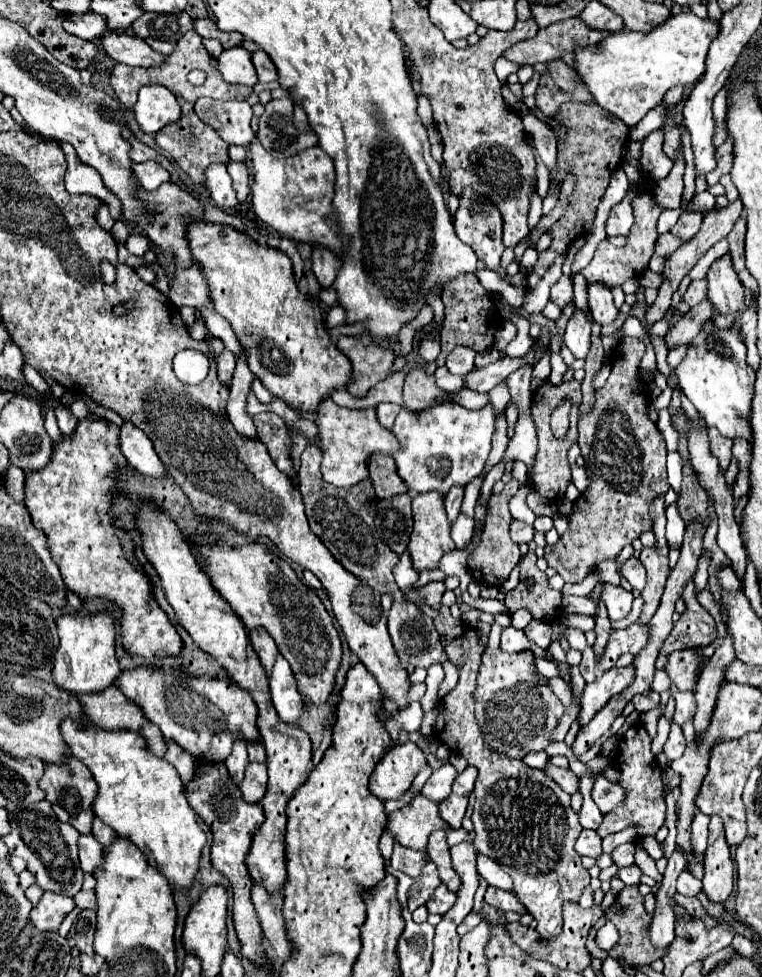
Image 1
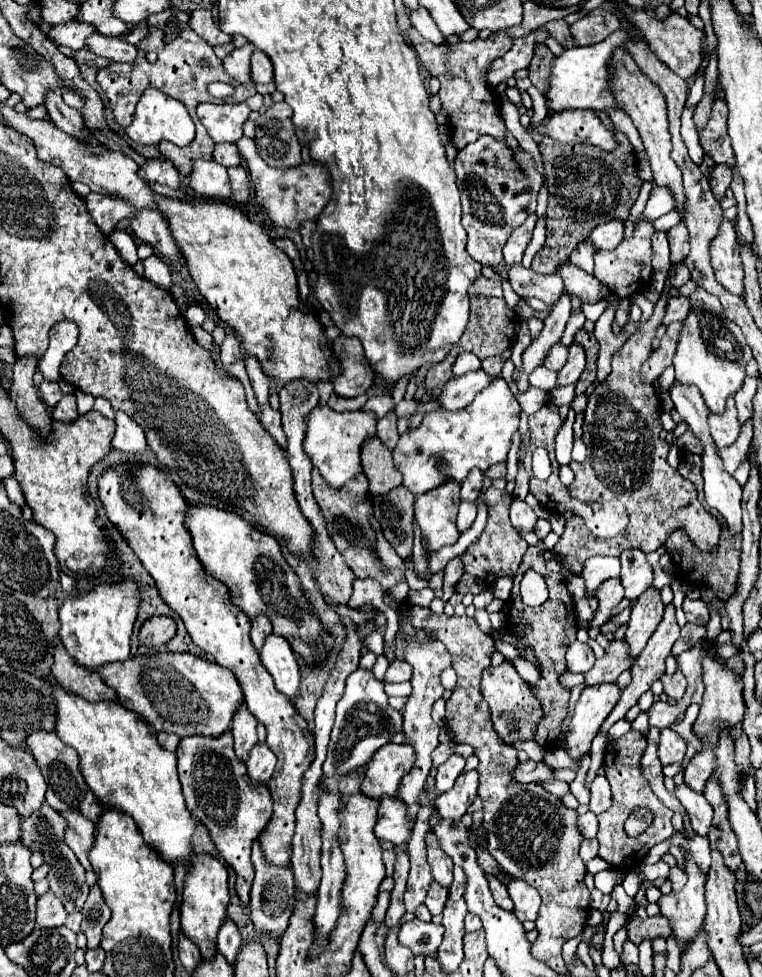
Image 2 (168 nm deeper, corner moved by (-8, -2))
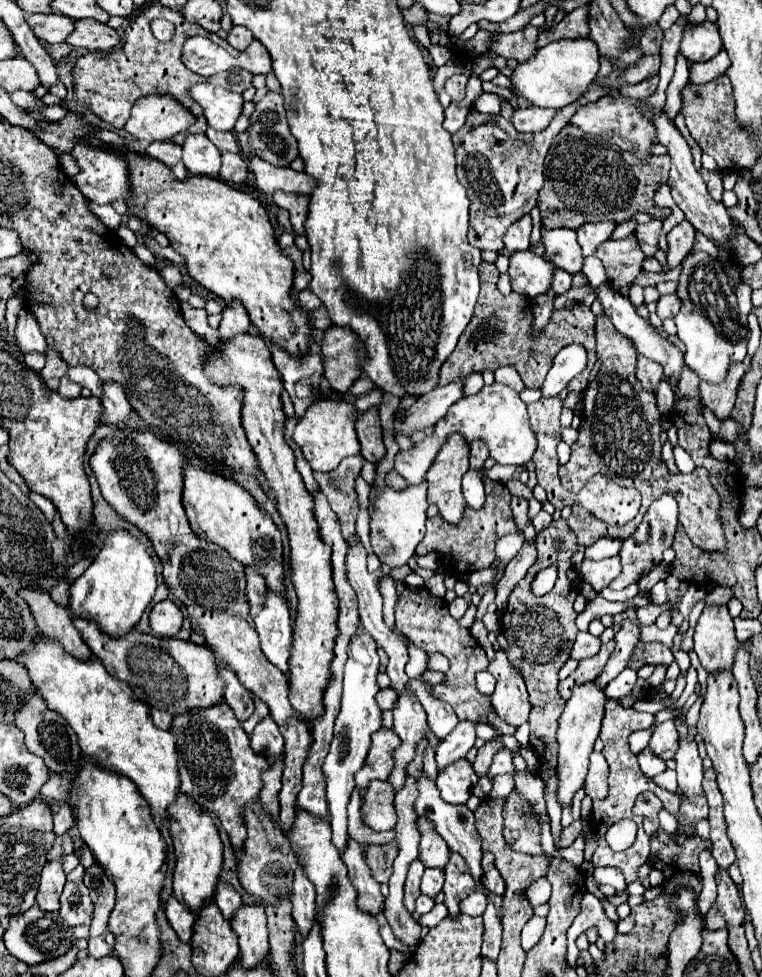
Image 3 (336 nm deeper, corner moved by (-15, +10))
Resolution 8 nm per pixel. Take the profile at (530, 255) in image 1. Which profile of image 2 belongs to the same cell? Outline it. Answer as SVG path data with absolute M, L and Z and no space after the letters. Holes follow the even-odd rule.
M513 265L509 269L509 283L519 297L537 297L547 305L555 305L565 293L563 279L555 275L537 275L523 265Z

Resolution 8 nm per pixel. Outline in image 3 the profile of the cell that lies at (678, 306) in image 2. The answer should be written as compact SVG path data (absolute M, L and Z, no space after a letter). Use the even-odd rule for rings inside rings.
M672 293L672 295L664 295L664 297L658 299L658 309L656 309L656 313L658 313L660 319L674 317L678 311L680 311L680 299L678 299L678 295Z

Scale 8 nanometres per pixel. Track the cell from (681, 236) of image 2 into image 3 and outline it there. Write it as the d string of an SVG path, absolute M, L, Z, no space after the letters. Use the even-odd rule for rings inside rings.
M682 221L668 233L668 251L666 251L666 265L662 265L662 273L678 267L682 259L688 255L688 251L694 245L694 233L696 229L688 223Z

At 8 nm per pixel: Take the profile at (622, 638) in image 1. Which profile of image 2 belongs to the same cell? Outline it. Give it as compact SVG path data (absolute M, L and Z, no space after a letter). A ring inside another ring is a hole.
M615 639L605 649L605 655L595 661L593 669L585 673L587 685L597 683L615 683L617 677L635 663L635 657L629 655L629 645L625 639Z

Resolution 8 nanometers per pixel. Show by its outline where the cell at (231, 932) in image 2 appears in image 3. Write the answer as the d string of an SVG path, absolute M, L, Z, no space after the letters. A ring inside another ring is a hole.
M218 879L214 901L218 903L218 907L220 907L220 911L222 911L222 915L224 915L226 919L230 919L230 915L232 915L232 913L238 909L238 905L242 903L240 893L234 891L234 887L228 885L228 883L222 881L222 879Z

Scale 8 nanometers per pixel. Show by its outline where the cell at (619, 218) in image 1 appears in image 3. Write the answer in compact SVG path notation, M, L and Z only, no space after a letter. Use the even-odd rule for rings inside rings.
M600 221L600 223L584 223L584 227L576 229L578 233L578 243L584 251L584 257L592 255L600 243L610 239L616 223L612 221Z

